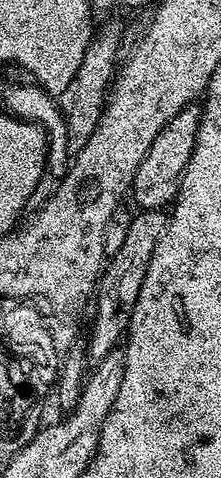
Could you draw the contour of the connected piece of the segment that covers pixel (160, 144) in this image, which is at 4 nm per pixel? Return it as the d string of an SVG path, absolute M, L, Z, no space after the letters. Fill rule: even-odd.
M198 104L186 105L181 112L173 115L173 119L169 119L169 123L165 123L165 127L161 127L161 131L157 131L157 139L153 139L149 151L145 151L145 159L141 159L141 167L137 167L137 175L129 190L130 196L135 196L140 210L162 210L174 202L181 179L185 175L185 167L189 167L193 147L197 143L200 112Z

